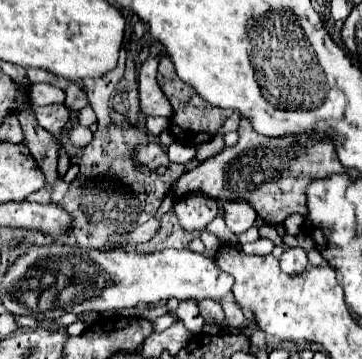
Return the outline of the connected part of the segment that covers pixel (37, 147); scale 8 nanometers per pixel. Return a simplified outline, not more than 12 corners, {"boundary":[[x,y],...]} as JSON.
{"boundary":[[33,109],[17,113],[27,147],[59,203],[67,183],[57,173],[59,143],[37,125]]}

